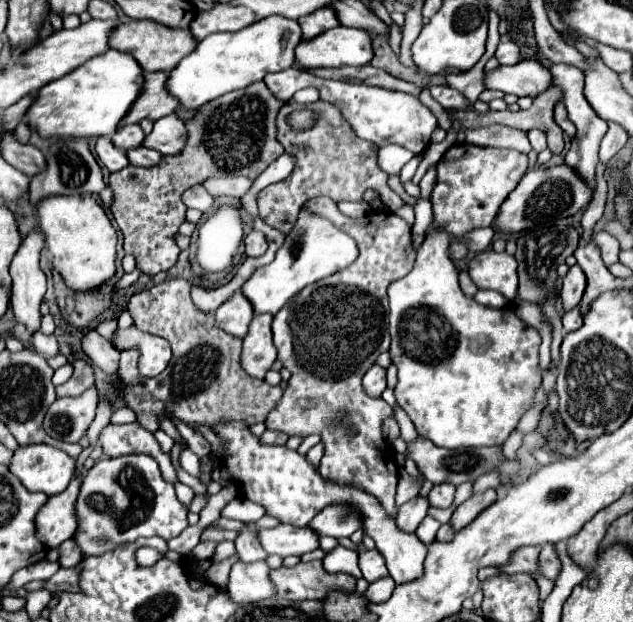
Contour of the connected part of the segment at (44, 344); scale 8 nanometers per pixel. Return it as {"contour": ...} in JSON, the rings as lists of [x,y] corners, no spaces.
{"contour":[[[35,331],[31,337],[31,345],[35,347],[37,353],[41,353],[43,357],[53,357],[57,355],[57,339],[53,335],[45,335],[41,331]]]}

